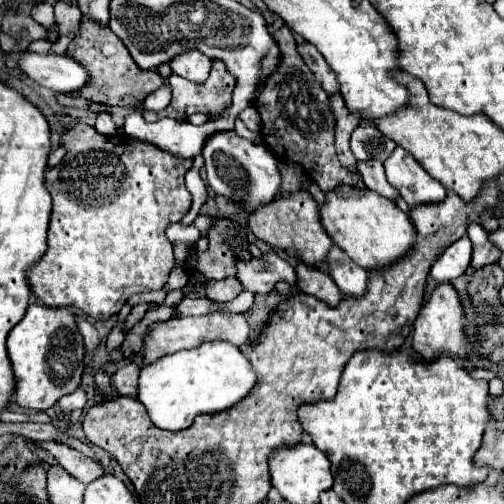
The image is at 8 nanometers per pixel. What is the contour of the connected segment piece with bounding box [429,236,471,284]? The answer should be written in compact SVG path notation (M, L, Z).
M467 236L459 238L457 242L453 242L441 256L441 260L437 260L429 271L429 276L433 280L441 282L449 282L457 276L461 276L467 266L471 262L471 240Z

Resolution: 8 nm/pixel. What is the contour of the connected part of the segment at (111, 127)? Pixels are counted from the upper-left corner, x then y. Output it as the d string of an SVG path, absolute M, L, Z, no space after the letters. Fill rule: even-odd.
M99 112L97 122L95 122L95 130L103 136L115 136L119 134L119 126L113 122L113 118L107 112Z

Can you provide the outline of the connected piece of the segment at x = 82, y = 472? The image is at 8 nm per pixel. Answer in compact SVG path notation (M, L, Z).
M29 439L29 441L51 452L51 454L57 458L57 462L59 462L71 476L75 476L75 478L77 478L79 482L83 482L83 484L89 484L89 480L95 480L95 478L103 476L103 470L99 468L99 464L95 464L91 458L83 456L81 452L77 452L75 448L71 448L71 446L67 446L67 444L31 439Z

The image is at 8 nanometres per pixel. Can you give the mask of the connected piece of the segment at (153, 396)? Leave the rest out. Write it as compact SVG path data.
M203 342L201 346L193 350L181 350L169 356L163 356L161 360L143 366L141 376L139 376L139 400L145 404L153 424L163 430L185 430L193 424L197 414L217 414L227 408L233 408L243 400L255 386L257 374L251 366L251 362L243 356L243 352L229 344L229 342Z

